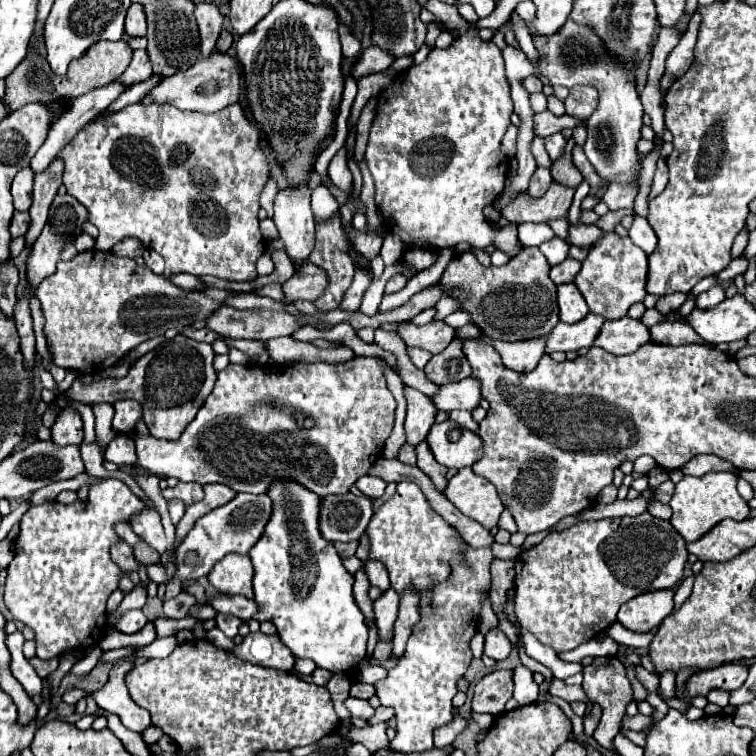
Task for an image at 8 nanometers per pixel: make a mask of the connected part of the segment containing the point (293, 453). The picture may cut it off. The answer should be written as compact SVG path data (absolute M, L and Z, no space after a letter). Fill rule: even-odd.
M352 358L344 364L326 364L326 362L296 362L296 364L278 364L270 368L266 366L238 366L238 364L230 364L226 370L218 372L218 380L216 386L212 390L212 394L206 398L206 402L202 404L202 408L198 410L196 420L182 432L182 436L174 442L168 440L160 440L154 436L142 436L136 434L136 454L138 454L138 466L152 470L156 474L164 474L164 476L174 476L182 482L198 482L198 484L212 484L212 482L220 482L230 486L234 492L250 492L250 494L264 494L268 492L268 486L276 480L288 478L292 482L300 482L302 486L306 486L308 490L312 490L318 496L326 496L326 494L346 494L350 490L350 486L356 482L356 478L368 474L370 466L376 462L376 458L381 456L381 448L384 450L384 442L390 436L392 428L394 428L394 410L396 410L396 400L392 396L392 392L386 386L386 378L384 378L384 370L378 362L378 358Z

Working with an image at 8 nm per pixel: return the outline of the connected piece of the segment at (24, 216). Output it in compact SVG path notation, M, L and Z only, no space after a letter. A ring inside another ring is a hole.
M14 212L14 218L12 218L12 224L10 224L10 232L12 232L12 238L16 236L24 236L28 232L28 212Z

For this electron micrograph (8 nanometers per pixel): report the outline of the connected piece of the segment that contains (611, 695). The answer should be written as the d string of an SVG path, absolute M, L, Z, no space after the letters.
M596 658L590 666L584 668L584 682L582 682L582 686L584 686L584 692L588 694L588 698L602 706L602 718L600 718L598 728L594 732L594 740L602 748L606 748L610 752L616 752L612 740L620 732L620 722L624 718L628 702L632 702L632 688L630 688L630 682L626 678L624 664L620 660L616 660L616 658Z

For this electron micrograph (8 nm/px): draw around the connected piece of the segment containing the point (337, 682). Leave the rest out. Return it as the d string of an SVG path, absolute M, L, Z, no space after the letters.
M333 674L326 688L330 692L334 709L340 720L350 718L351 714L344 706L344 700L350 696L351 682L349 678L344 674Z

